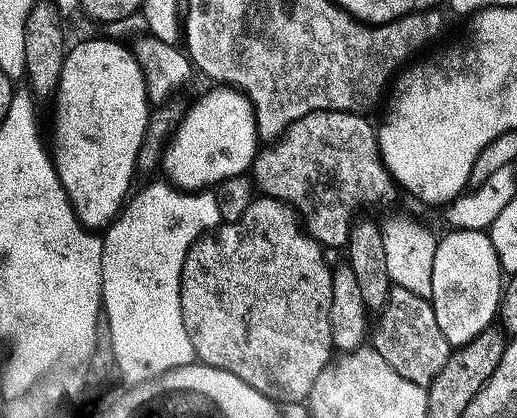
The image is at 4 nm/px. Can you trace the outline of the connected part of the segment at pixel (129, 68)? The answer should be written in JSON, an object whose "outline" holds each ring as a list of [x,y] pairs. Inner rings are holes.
{"outline":[[[86,40],[69,49],[57,100],[52,159],[58,177],[84,227],[106,230],[131,195],[140,150],[146,145],[152,115],[146,76],[127,45],[125,48],[114,40]]]}

